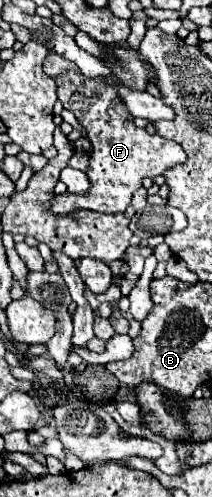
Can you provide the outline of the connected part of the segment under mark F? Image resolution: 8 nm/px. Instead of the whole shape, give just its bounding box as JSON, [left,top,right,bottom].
[44,51,184,215]

